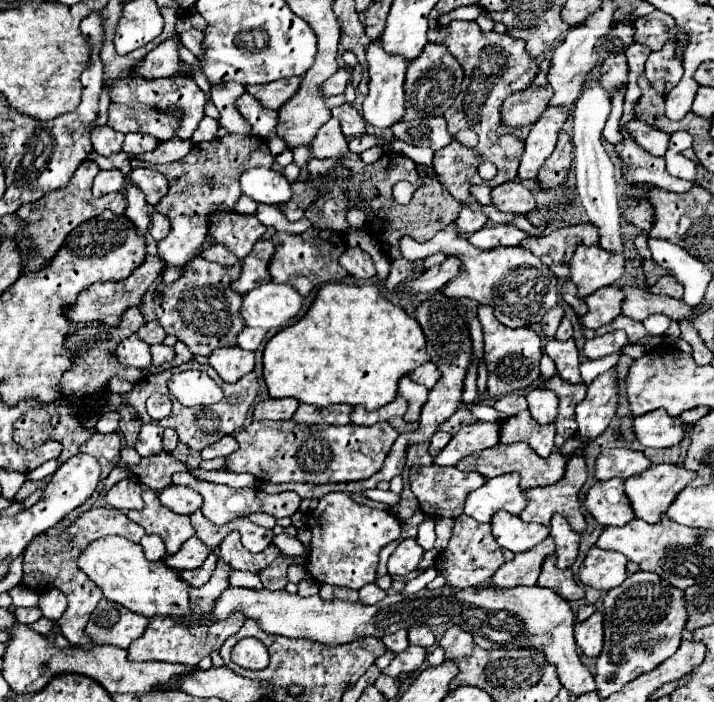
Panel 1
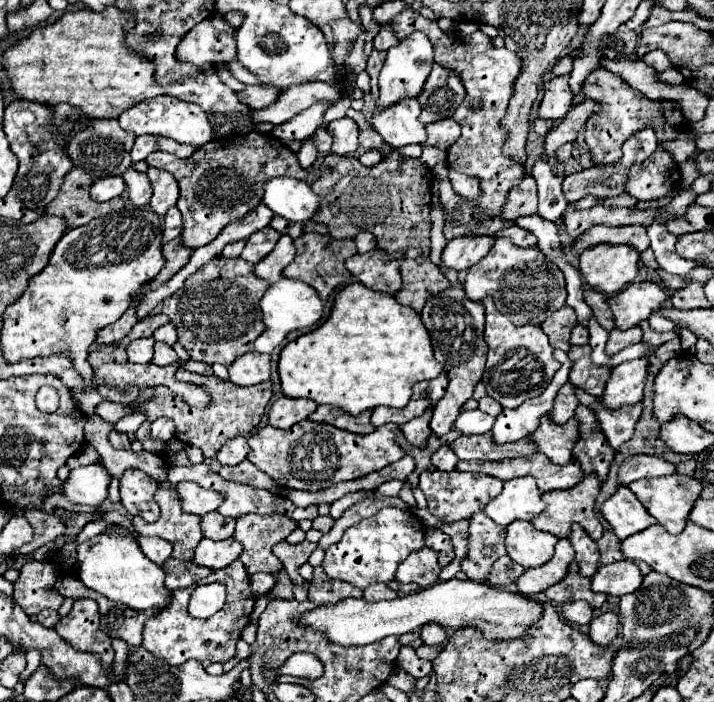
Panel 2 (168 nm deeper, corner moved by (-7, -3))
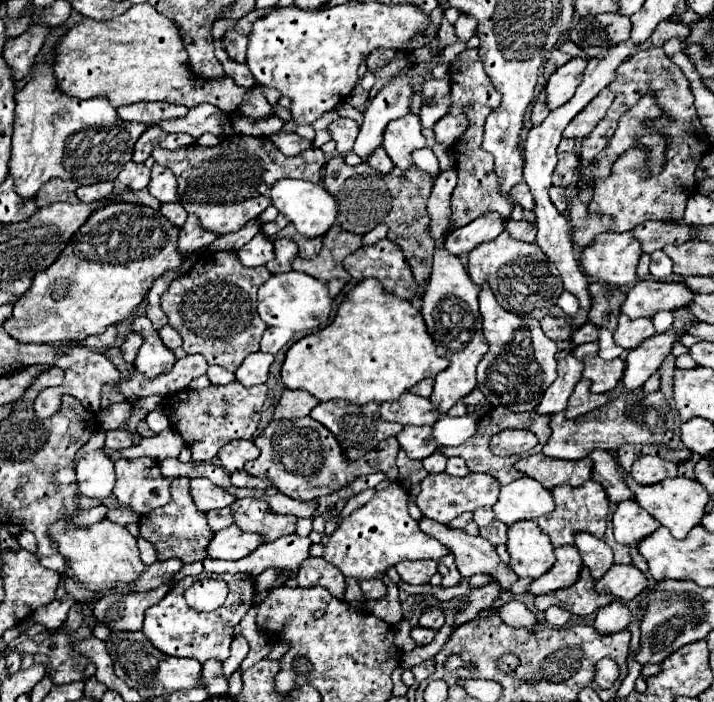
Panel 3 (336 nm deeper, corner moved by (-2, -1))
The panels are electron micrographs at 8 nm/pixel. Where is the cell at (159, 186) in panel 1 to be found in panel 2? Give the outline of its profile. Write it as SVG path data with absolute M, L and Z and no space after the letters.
M148 168L148 178L152 182L154 194L150 200L150 208L158 214L164 216L168 208L172 208L178 200L178 184L174 180L172 174L168 174L166 170L158 170L158 168Z

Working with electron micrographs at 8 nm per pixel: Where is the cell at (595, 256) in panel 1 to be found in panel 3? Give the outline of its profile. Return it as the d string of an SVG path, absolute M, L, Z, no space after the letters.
M603 232L591 248L583 250L581 264L587 276L595 280L611 286L627 286L637 278L635 270L641 254L641 244L631 232Z

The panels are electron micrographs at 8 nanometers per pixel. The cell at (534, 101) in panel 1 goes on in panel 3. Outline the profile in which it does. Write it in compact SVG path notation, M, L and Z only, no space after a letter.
M573 58L567 64L563 64L559 70L555 70L547 82L547 106L549 110L563 106L571 100L577 86L583 80L587 60L585 58Z

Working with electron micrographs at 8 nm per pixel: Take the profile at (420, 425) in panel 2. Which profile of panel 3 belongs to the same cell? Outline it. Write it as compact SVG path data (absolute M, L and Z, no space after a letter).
M405 426L403 432L399 432L397 440L411 460L425 460L439 448L435 440L431 440L429 426Z

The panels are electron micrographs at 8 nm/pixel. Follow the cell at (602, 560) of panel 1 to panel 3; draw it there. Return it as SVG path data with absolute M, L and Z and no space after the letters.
M615 564L601 580L597 580L595 588L599 594L613 594L615 598L629 602L639 596L647 588L649 580L635 566Z

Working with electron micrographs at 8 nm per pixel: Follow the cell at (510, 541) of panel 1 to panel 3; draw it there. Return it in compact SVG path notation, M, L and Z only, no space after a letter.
M535 520L517 522L509 526L507 534L507 550L511 556L509 564L519 578L539 578L555 564L551 540L541 532Z

